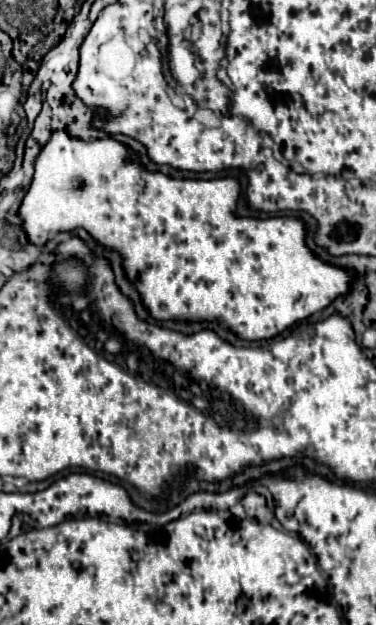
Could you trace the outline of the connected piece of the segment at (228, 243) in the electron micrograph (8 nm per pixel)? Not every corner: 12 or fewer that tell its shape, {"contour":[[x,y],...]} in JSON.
{"contour":[[52,134],[32,244],[86,228],[156,320],[266,340],[352,274],[298,218],[236,218],[240,184],[144,170]]}

